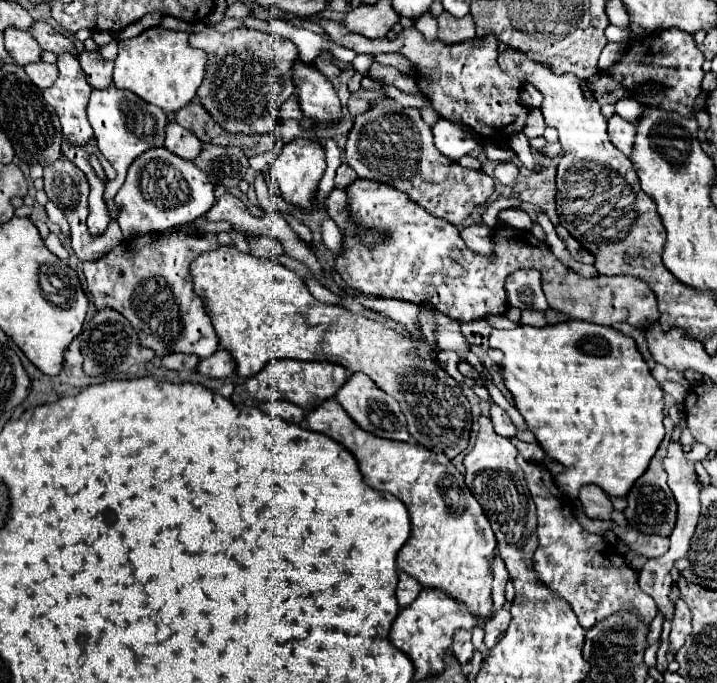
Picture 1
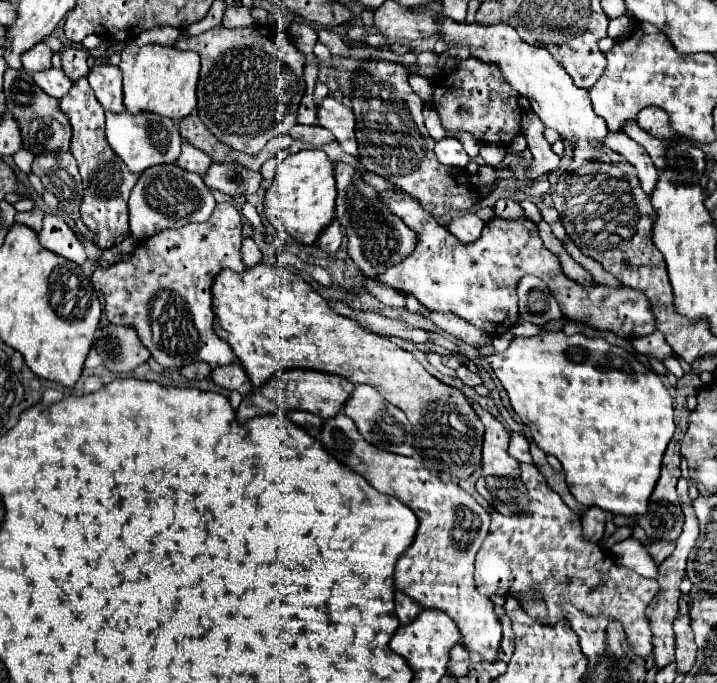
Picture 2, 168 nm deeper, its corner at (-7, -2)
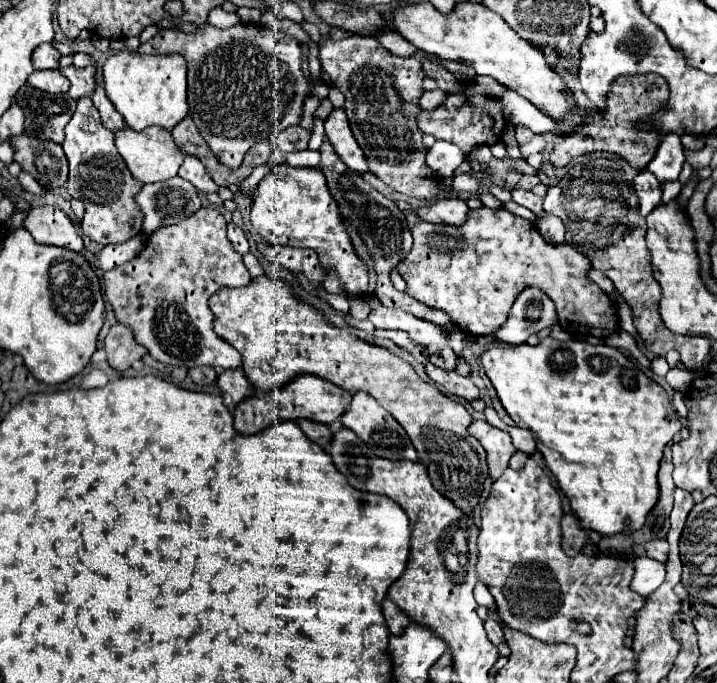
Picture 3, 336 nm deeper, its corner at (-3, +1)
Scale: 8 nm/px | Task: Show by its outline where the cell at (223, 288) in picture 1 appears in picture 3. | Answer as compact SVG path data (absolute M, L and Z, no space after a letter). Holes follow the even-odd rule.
M266 274L250 280L250 284L242 288L220 288L220 292L214 292L210 296L210 310L214 312L214 332L240 352L242 370L254 388L262 392L272 392L272 388L282 388L298 374L316 374L352 394L358 390L370 392L378 400L378 404L386 408L406 430L410 442L418 452L418 460L426 466L430 474L434 488L440 494L450 496L452 502L458 504L458 508L464 508L464 512L474 510L482 494L484 480L488 478L488 468L486 452L480 446L480 442L464 440L468 436L472 416L464 408L464 404L452 400L438 388L426 384L406 360L402 360L398 354L390 352L384 346L370 344L358 338L350 328L338 328L326 322L324 314L318 312L314 306L298 300L286 282L278 282Z

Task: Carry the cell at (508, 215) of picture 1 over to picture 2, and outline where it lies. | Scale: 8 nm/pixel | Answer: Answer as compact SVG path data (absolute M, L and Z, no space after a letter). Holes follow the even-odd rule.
M498 199L494 203L494 213L502 219L520 219L520 217L524 217L524 209L512 199Z

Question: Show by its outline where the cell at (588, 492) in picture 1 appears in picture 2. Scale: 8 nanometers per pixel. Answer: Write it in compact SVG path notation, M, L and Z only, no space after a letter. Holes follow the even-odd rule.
M590 507L584 515L582 515L582 527L584 527L584 539L592 539L592 543L598 543L604 535L604 517L606 513L602 509Z

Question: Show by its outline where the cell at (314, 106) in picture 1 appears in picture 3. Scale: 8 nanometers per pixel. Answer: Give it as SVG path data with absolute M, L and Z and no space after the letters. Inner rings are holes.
M336 108L328 114L326 136L332 142L336 154L342 158L342 162L350 170L354 170L358 174L368 170L362 148L356 144L356 140L352 136L352 130L350 130L350 124L348 124L348 118L346 118L346 112L342 108Z

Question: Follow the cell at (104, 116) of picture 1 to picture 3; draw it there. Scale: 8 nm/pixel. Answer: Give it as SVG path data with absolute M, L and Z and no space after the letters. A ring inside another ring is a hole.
M152 126L142 132L134 132L132 128L122 128L122 130L114 132L114 140L116 140L116 148L118 148L120 156L124 158L132 176L136 176L136 180L140 180L144 184L160 182L160 180L168 180L168 178L176 176L176 172L184 160L184 154L178 150L170 132L160 126Z

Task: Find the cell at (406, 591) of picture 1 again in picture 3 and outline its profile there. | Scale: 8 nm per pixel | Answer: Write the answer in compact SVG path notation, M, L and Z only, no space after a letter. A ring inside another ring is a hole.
M388 598L382 602L382 614L384 614L386 624L392 634L398 634L400 630L404 630L410 624L410 618L400 608L396 608L396 604L392 604L392 600L388 600Z

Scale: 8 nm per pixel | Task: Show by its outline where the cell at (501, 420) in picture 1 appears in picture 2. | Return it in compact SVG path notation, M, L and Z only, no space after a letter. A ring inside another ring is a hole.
M512 433L510 435L510 449L508 451L520 463L532 463L532 455L528 451L528 441L522 435L518 435L518 433Z

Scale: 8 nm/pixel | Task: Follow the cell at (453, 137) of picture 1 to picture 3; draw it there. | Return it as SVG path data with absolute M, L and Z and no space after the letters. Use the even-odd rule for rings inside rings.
M440 140L432 148L428 148L426 160L428 160L428 166L432 166L432 170L438 176L448 178L466 160L466 156L464 156L464 152L460 152L460 148L456 148L456 144Z

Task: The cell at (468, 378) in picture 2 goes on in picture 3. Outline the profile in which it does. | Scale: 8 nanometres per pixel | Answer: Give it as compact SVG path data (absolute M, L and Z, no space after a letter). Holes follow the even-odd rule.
M430 361L426 362L425 371L427 375L435 383L438 383L446 389L446 392L452 392L452 394L458 394L466 400L474 400L479 398L479 389L472 384L468 377L463 377L455 370L445 371L434 366Z

